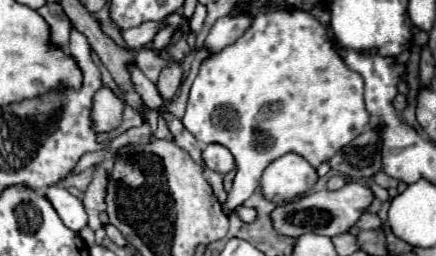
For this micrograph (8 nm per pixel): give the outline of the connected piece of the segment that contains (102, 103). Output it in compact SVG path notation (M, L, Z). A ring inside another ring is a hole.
M101 88L95 94L91 120L97 132L111 132L113 128L117 128L121 124L121 112L123 102L109 88Z

